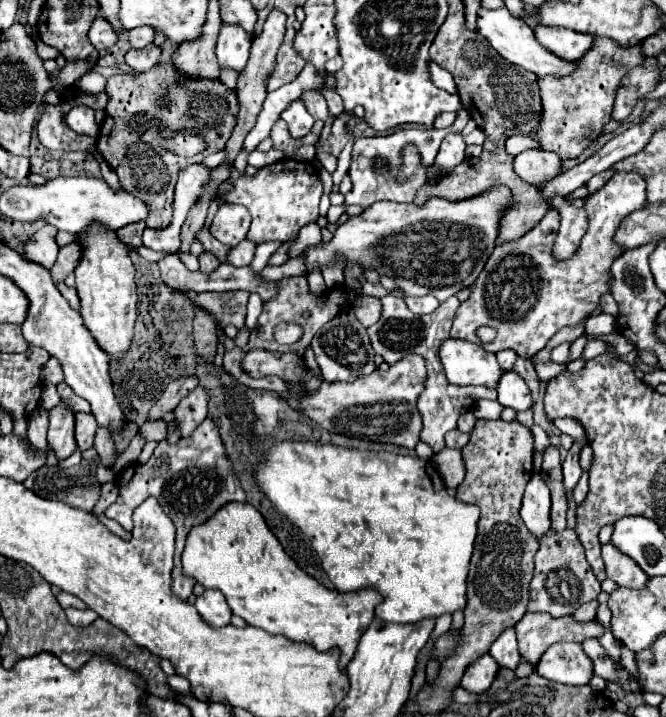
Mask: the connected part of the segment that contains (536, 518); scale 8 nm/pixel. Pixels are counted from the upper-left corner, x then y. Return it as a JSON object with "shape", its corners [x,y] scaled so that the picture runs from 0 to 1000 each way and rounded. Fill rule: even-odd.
{"shape":[[[800,661],[791,675],[788,692],[785,692],[782,722],[785,722],[788,734],[794,736],[794,742],[803,745],[806,750],[812,750],[815,742],[821,742],[827,736],[824,711],[827,711],[824,681],[809,661]]]}

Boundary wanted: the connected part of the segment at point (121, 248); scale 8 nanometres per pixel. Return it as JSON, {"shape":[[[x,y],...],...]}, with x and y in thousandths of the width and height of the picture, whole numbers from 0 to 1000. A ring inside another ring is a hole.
{"shape":[[[137,318],[137,324],[128,324],[119,329],[125,335],[125,363],[119,365],[119,374],[113,377],[116,385],[116,413],[119,413],[119,438],[125,444],[128,457],[137,463],[140,474],[146,477],[155,491],[161,491],[167,499],[179,502],[191,494],[197,474],[200,474],[200,455],[206,444],[206,407],[203,407],[203,374],[194,360],[191,343],[173,329],[173,324],[155,324],[155,318]]]}

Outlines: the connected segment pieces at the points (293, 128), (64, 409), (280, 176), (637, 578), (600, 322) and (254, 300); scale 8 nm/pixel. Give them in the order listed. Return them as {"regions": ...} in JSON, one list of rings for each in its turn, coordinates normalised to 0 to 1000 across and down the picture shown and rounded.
{"regions":[[[[452,139],[440,142],[440,145],[422,159],[422,165],[431,170],[434,187],[437,187],[437,192],[443,192],[443,195],[458,192],[458,190],[467,184],[470,170],[473,170],[473,165],[461,156],[461,151],[458,151],[458,145],[455,145]]],[[[98,561],[86,563],[74,575],[71,616],[89,642],[104,639],[116,625],[116,619],[113,619],[113,575]]],[[[443,220],[419,223],[407,232],[392,234],[383,245],[359,243],[353,234],[347,237],[350,268],[338,271],[335,279],[344,285],[362,285],[377,298],[377,329],[371,335],[392,340],[392,338],[434,338],[443,335],[449,321],[464,312],[476,310],[479,304],[479,279],[485,268],[485,257],[479,248],[479,237],[467,226],[449,226]]],[[[917,756],[905,762],[905,784],[908,784],[911,806],[926,812],[929,817],[965,820],[974,809],[974,803],[965,801],[965,795],[956,789],[956,784],[947,781],[932,767],[926,767]]],[[[890,438],[881,444],[881,466],[890,469],[890,466],[917,466],[923,460],[923,444],[917,438]]],[[[380,407],[380,410],[374,413],[374,424],[371,424],[371,457],[383,457],[386,444],[389,444],[389,438],[392,438],[392,427],[395,427],[392,416]]]]}

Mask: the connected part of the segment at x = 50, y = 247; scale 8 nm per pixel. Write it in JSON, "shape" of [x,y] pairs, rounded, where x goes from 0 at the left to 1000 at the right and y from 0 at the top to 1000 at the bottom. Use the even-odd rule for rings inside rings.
{"shape":[[[68,312],[65,318],[59,318],[41,338],[35,346],[35,360],[47,363],[65,374],[77,374],[86,363],[86,349],[89,343],[83,340],[83,324],[86,318],[77,318],[77,312]]]}

